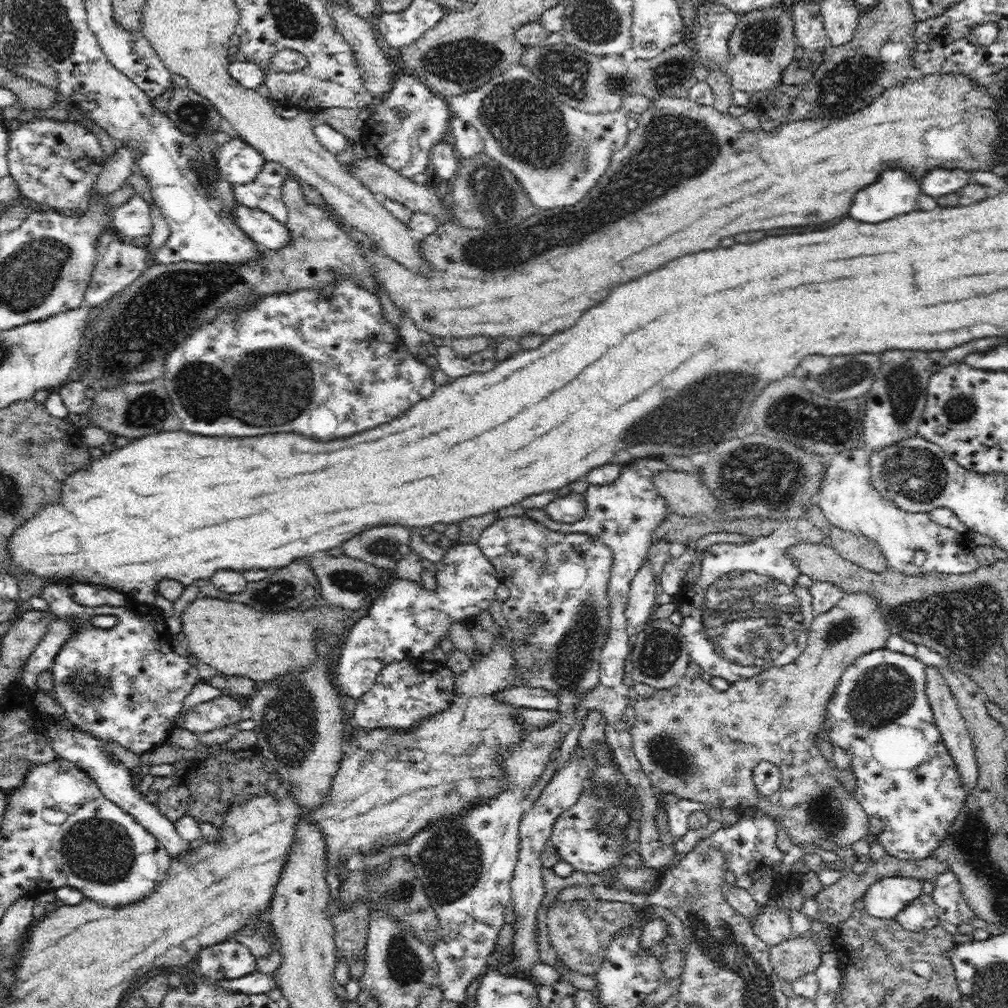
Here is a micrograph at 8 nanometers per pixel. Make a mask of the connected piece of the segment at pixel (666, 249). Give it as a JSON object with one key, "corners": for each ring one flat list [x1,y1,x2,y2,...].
{"corners":[[948,72,948,74,932,74,925,75,923,78,914,80,913,78,906,78,908,82,902,84,900,88,894,86,890,90,884,92,884,96,876,98,872,104,868,104,866,108,862,108,860,112,856,114,850,114,850,116,844,116,844,118,838,118,838,120,800,120,800,122,786,122,784,126,780,126,780,132,748,132,739,121,738,117,732,117,728,113,724,113,718,110,713,105,700,105,690,101,689,99,682,99,681,97,659,97,657,100,651,102,650,106,640,114,640,119,637,120,637,127,631,132,629,132,628,140,626,144,619,150,616,151,611,156,610,164,607,168,607,171,599,178,598,182,595,184,596,188,592,187,592,192,576,206,572,208,548,208,540,214,534,214,530,216,528,220,520,222,520,224,514,224,512,228,502,228,496,229,496,236,494,232,490,230,478,230,478,228,466,228,463,227,456,220,448,220,448,222,442,222,438,225,438,228,432,233,424,236,420,239,420,246,422,246,422,256,426,262,430,262,430,266,434,268,434,274,430,278,424,278,420,274,414,274,412,270,396,264,394,260,390,260,386,254,384,254,379,248,373,246,372,248,368,244,368,247,362,242,355,241,352,239,352,236,349,233,346,233,344,230,340,229,340,226,337,222,333,222,331,215,328,211,324,211,324,208,317,207,316,204,308,203,306,201,306,196,302,191,302,187,298,181,294,180,294,177,291,177,290,174,285,178,283,189,282,189,282,200,283,203,287,206,288,209,288,218,285,225,288,227,288,231,291,232,290,240,284,248,278,248,276,250,261,250,260,260,258,262,250,262,248,264,228,264,228,263,210,263,210,264,200,264,200,263,188,263,185,261,162,264,154,262,152,266,146,269,132,284,128,284,124,290,122,290,118,296,114,296,106,300,102,306,97,305,92,312,92,320,88,324,88,332,92,332,92,342,90,342,90,350,88,350,88,372,82,376,82,382,86,386,96,386,100,384,102,388,108,388,108,386,118,386,122,382,130,382,134,380,139,383,148,382,148,380,159,379,164,375,164,358,178,346,182,344,188,336,192,335,192,332,196,328,200,328,202,325,216,320,218,315,223,312,236,312,236,310,248,310,252,306,256,306,258,300,264,300,264,296,272,296,272,294,290,294,290,292,296,292,300,288,310,288,309,291,314,291,320,293,320,288,324,284,332,284,338,274,346,274,350,276,354,282,358,282,362,288,370,290,372,294,378,290,378,286,382,286,386,292,390,292,394,304,398,308,402,308,404,312,408,312,408,316,416,322,416,326,428,334,436,334,436,336,442,336,442,338,470,338,470,336,476,336,476,334,482,334,482,336,488,336,488,338,496,338,496,336,524,336,524,334,548,334,548,336,554,336,556,332,560,330,566,330,570,328,572,324,576,324,576,320,590,308,590,306,596,306,600,304,600,300,606,300,606,296,610,294,610,290,614,290,618,284,626,284,630,280,636,280,640,278,642,274,648,274,660,266,664,266,666,262,674,260,674,258,680,258,684,254,692,254,692,252,700,252,700,250,712,250,712,248,718,248,720,246,720,240,726,238,726,236,734,236,734,234,740,234,740,232,750,232,750,230,772,230,772,228,788,228,788,226,796,226,796,224,824,224,824,222,830,222,838,216,844,216,848,214,848,208,854,200,854,194,876,182,880,178,880,174,886,170,886,168,904,168,906,172,910,172,916,180,922,180,924,174,932,168,964,168,964,170,990,170,992,164,996,162,996,154,994,154,994,144,1002,146,1004,144,1004,136,1002,136,1002,126,1000,126,1000,120,996,118,996,104,994,100,986,94,986,86,980,86,980,84,974,84,970,82,965,74,953,74,953,72]]}

